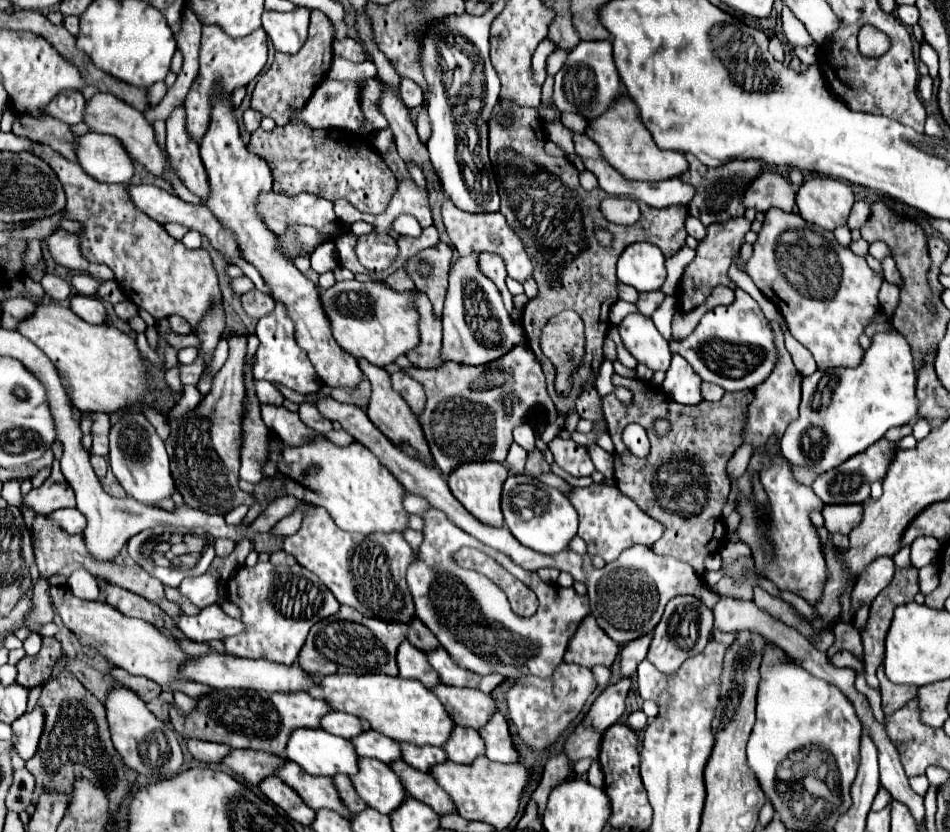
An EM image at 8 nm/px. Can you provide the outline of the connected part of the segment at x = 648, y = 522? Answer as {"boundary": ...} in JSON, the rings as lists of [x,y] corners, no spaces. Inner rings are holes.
{"boundary":[[[591,485],[585,489],[573,489],[569,501],[579,513],[579,537],[587,543],[589,555],[601,555],[607,563],[615,561],[625,549],[633,545],[651,547],[661,535],[663,525],[643,513],[629,497],[625,497],[617,487],[609,485]]]}

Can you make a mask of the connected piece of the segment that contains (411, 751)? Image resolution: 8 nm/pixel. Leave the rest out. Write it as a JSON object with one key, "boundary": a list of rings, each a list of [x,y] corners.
{"boundary":[[[401,743],[401,753],[403,753],[403,761],[409,763],[411,767],[419,769],[419,771],[429,771],[433,765],[445,761],[445,751],[441,747],[417,747],[411,743]]]}

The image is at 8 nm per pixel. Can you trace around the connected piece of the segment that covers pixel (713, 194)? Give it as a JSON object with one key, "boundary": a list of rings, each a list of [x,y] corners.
{"boundary":[[[685,155],[689,161],[689,171],[685,171],[681,175],[683,181],[687,181],[689,185],[693,185],[697,189],[693,201],[689,203],[687,211],[701,219],[701,223],[707,227],[711,223],[719,223],[719,221],[727,221],[733,217],[741,217],[745,213],[745,207],[741,205],[741,197],[745,193],[745,189],[749,187],[749,183],[761,173],[761,165],[757,161],[729,161],[723,167],[717,169],[709,169],[703,163],[699,163],[693,155]]]}

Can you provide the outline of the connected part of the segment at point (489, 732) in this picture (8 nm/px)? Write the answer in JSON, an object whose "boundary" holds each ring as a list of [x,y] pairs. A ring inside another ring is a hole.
{"boundary":[[[495,713],[493,719],[483,727],[479,729],[483,741],[485,741],[485,747],[487,747],[487,757],[491,761],[497,761],[497,763],[519,763],[519,751],[517,747],[513,745],[513,739],[511,739],[511,733],[509,733],[509,725],[507,725],[507,719],[503,717],[503,713]]]}

